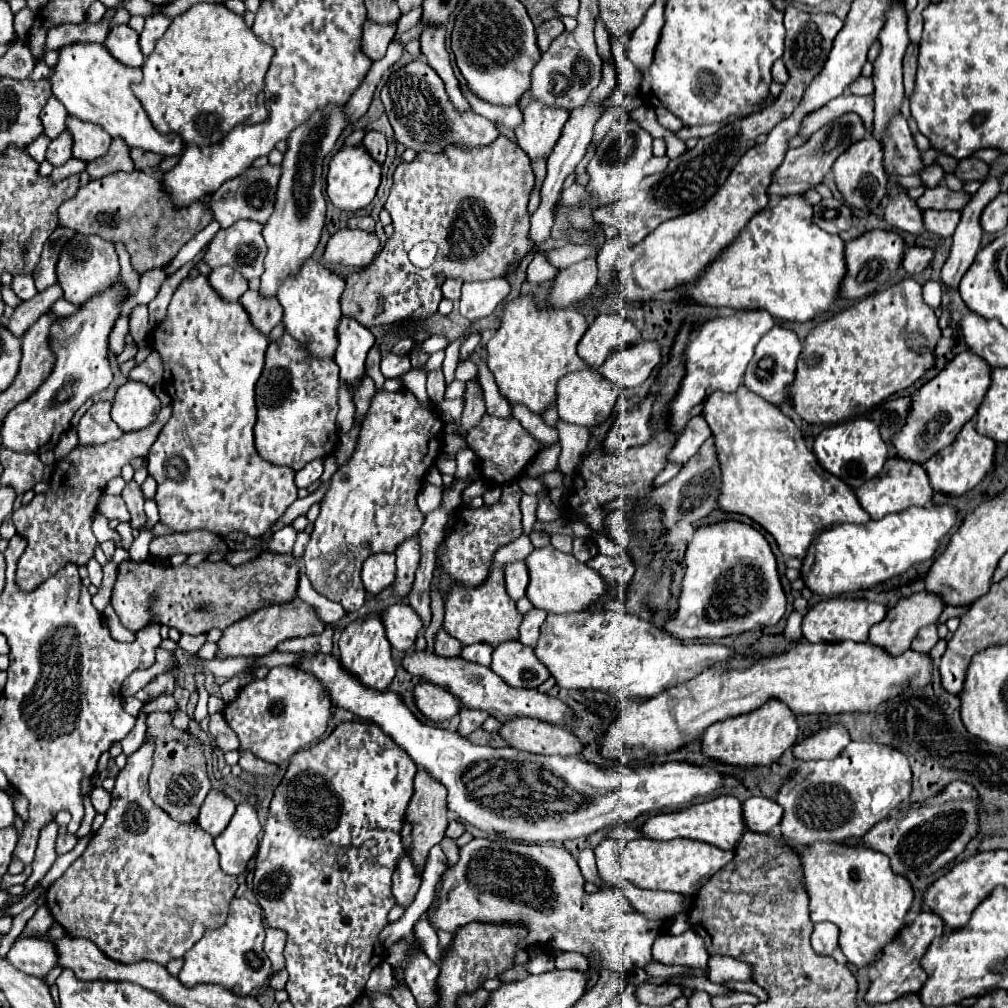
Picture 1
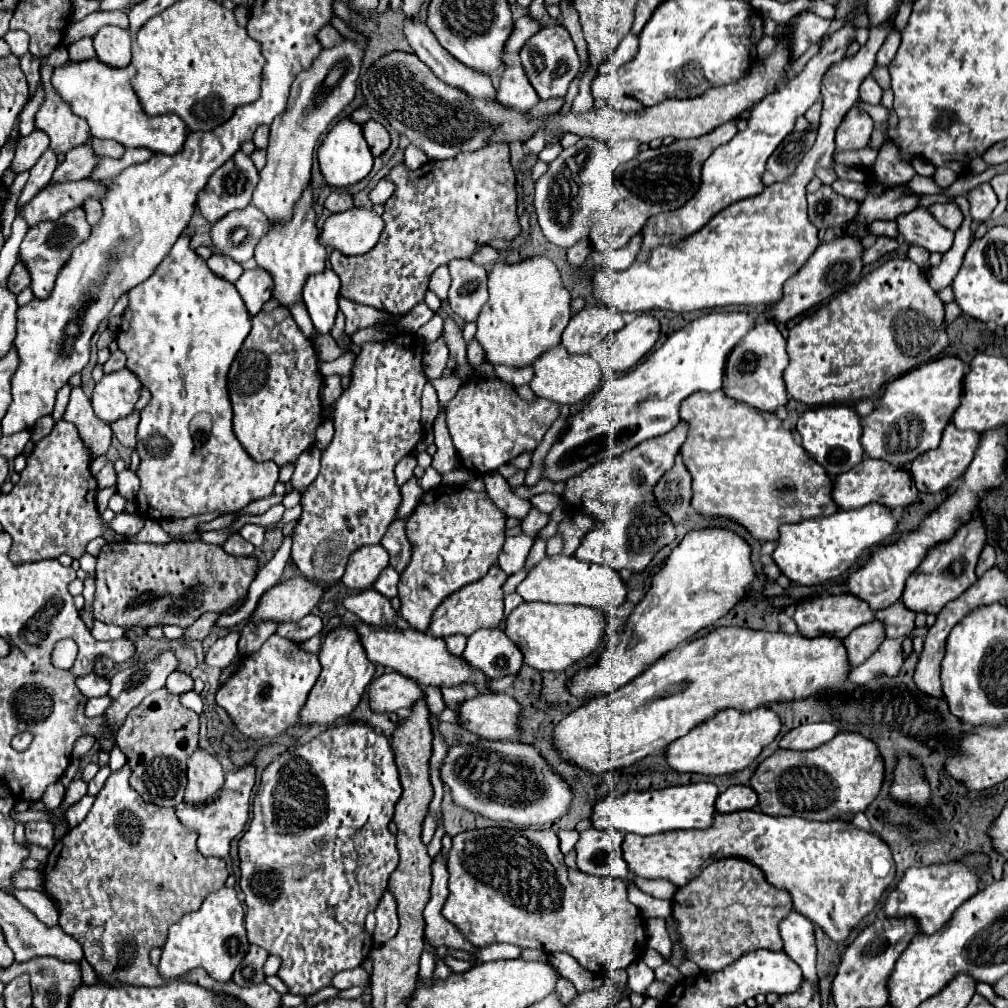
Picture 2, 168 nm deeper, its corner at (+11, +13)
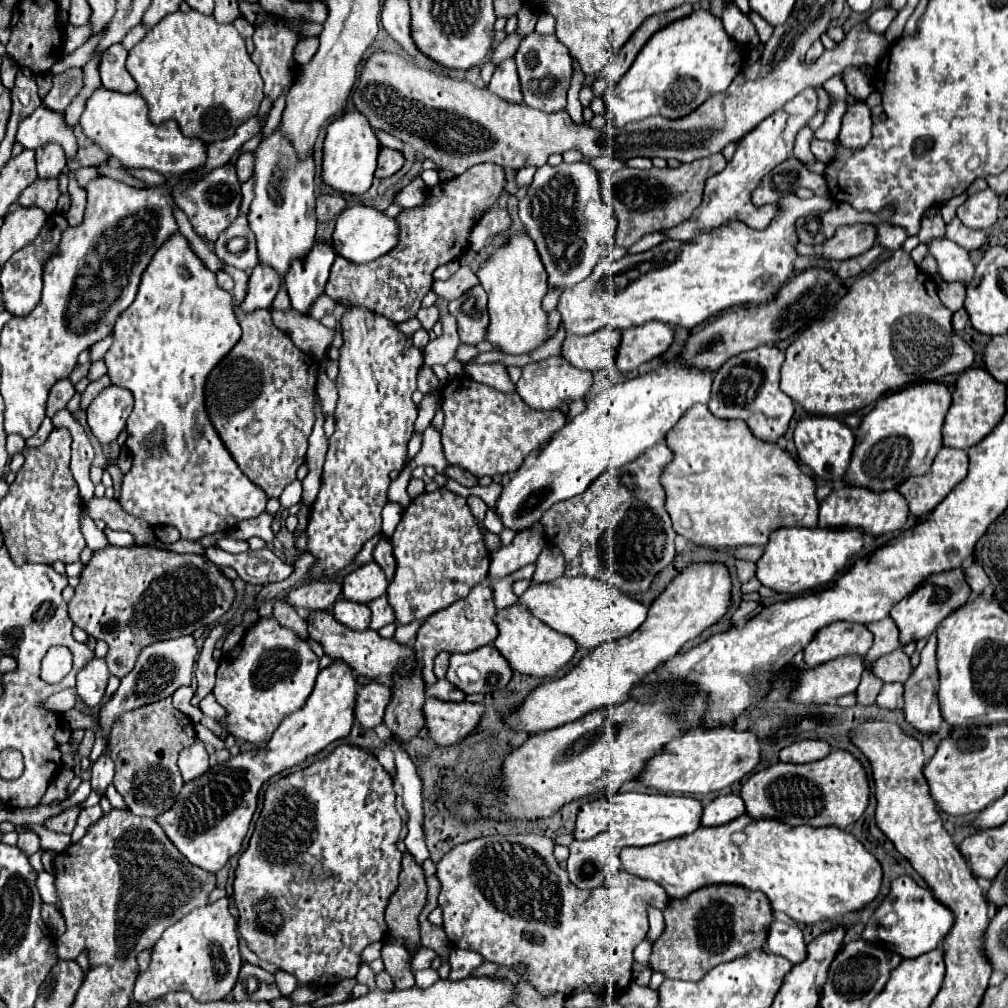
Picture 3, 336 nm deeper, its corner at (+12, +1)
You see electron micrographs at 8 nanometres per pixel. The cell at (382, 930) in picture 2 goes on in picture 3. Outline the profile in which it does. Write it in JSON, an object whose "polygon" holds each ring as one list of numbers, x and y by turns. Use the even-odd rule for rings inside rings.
{"polygon":[[388,944,382,948,384,970,392,976,394,986,398,990,406,990,406,988,412,988,416,984,412,968,410,968,410,960,412,960,412,954,404,946]]}

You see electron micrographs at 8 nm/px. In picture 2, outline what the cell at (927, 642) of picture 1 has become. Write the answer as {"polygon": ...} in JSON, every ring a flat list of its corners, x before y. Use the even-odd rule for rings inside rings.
{"polygon":[[901,600,875,612,879,620,887,624,887,638,903,638,915,630,915,612,911,612]]}

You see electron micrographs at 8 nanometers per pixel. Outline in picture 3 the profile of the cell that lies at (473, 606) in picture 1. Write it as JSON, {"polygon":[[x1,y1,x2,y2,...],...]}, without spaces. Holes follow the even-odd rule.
{"polygon":[[480,582,476,584,470,594,458,602,454,602,452,606,434,612,432,616,428,616,424,620,424,624,420,626,416,640,414,640,414,652,420,656,422,660,422,678,426,682,426,686,434,684,434,672,432,664,438,652,453,653,468,653,476,648,482,648,486,644,490,644,494,640,494,636,498,636,498,628,494,624,494,602,492,602,492,590,488,584]]}

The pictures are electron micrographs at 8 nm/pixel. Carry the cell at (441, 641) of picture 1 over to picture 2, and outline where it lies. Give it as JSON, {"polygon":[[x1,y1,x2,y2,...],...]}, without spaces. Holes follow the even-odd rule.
{"polygon":[[441,484,423,494,407,520,407,538,413,546,413,558,399,580,399,614,415,630,427,632,435,608,455,590,483,578,497,562,505,542,505,520,505,512,491,502,487,492]]}

